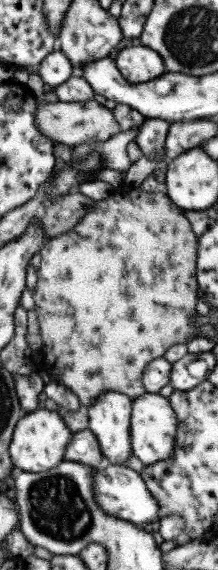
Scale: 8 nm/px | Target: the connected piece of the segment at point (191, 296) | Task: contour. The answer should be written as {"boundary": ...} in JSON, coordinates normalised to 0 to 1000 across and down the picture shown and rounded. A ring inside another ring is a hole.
{"boundary":[[[564,321],[528,330],[495,347],[436,354],[427,367],[399,377],[381,377],[344,398],[307,409],[229,418],[193,433],[183,468],[170,475],[170,500],[147,511],[161,530],[156,544],[170,549],[193,593],[183,621],[193,632],[234,642],[252,667],[261,670],[284,667],[289,675],[362,696],[381,714],[404,716],[463,689],[491,686],[555,686],[555,691],[592,693],[606,700],[647,695],[670,688],[651,679],[647,661],[683,635],[743,626],[780,607],[853,604],[862,596],[913,589],[894,588],[894,579],[913,574],[894,568],[913,516],[913,500],[899,489],[904,418],[839,372],[849,368],[817,367],[766,346],[748,330],[729,330],[711,337],[661,337],[647,330],[628,332],[587,321]]]}

